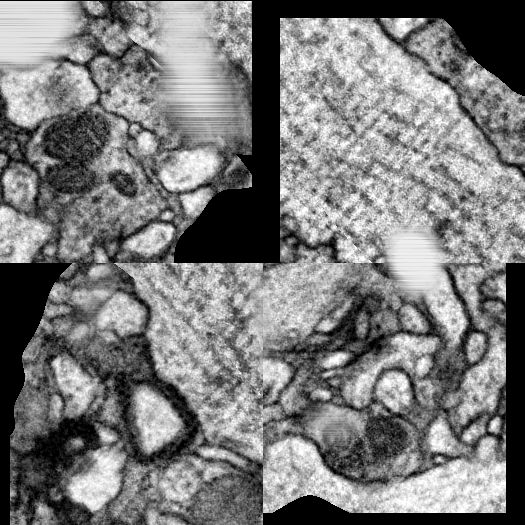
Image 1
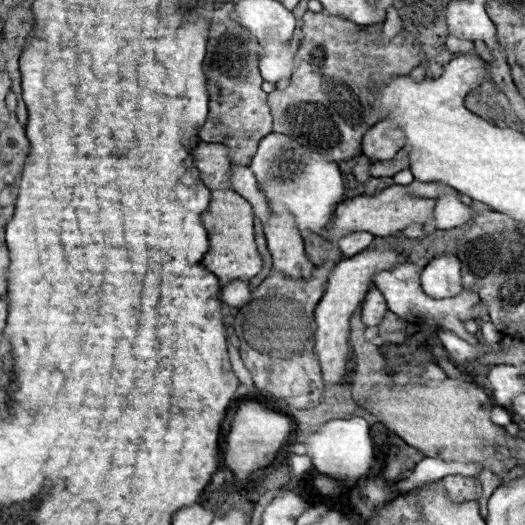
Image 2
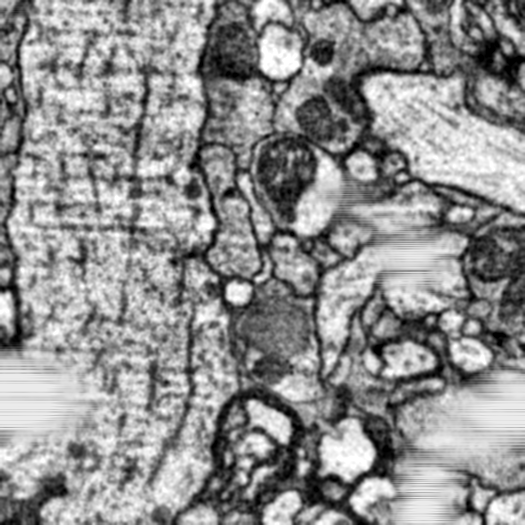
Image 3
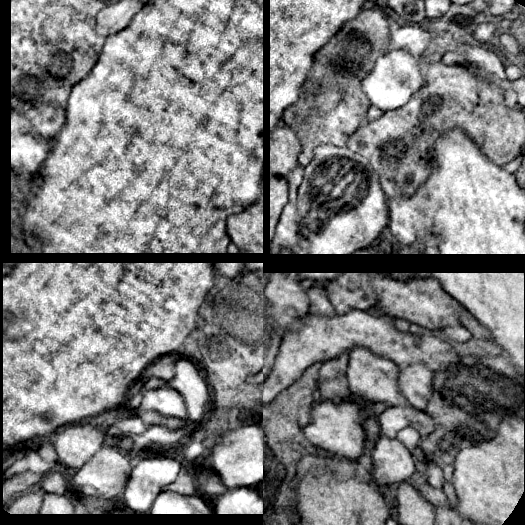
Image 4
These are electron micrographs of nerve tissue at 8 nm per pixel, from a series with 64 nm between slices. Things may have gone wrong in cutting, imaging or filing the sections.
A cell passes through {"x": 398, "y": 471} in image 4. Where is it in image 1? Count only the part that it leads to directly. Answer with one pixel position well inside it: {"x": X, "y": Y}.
{"x": 336, "y": 359}

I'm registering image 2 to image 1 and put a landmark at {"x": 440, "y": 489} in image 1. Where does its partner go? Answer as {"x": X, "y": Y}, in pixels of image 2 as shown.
{"x": 488, "y": 179}

